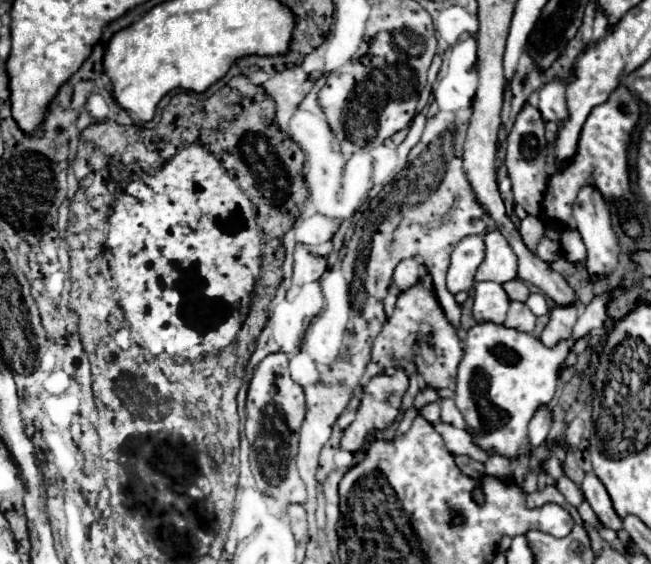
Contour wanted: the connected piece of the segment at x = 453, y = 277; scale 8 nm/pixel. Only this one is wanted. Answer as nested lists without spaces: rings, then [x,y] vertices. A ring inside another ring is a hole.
[[[467,235],[457,243],[447,271],[447,287],[451,293],[469,291],[475,285],[475,271],[483,263],[483,247],[485,241],[481,235]]]

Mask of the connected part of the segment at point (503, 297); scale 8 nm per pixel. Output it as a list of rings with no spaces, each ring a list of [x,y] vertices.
[[[477,283],[473,287],[475,291],[475,303],[473,303],[473,315],[477,323],[493,321],[493,323],[503,323],[507,309],[509,309],[509,295],[499,283]]]

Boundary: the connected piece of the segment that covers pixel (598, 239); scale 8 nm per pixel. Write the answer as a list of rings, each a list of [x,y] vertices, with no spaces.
[[[585,185],[575,203],[573,203],[573,217],[577,221],[577,229],[583,235],[583,243],[587,247],[587,267],[591,277],[603,277],[609,275],[615,267],[617,267],[617,255],[619,255],[619,245],[617,245],[617,237],[611,229],[611,217],[609,217],[609,207],[605,197],[599,193],[599,189],[595,185]]]

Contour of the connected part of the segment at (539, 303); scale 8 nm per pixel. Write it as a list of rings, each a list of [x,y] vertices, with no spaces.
[[[531,293],[529,299],[525,301],[525,305],[539,317],[539,315],[547,315],[549,313],[549,303],[541,293]]]

